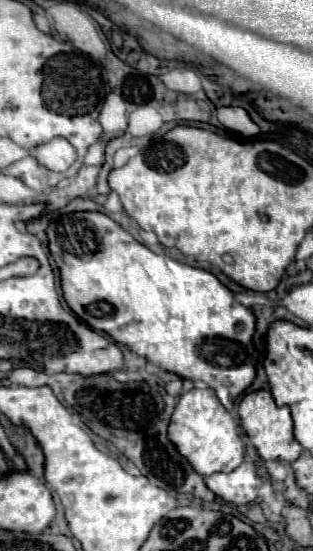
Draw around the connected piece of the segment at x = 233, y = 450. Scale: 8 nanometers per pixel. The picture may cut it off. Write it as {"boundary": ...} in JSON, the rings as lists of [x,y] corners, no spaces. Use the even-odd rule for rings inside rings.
{"boundary":[[[190,389],[178,399],[168,437],[202,477],[218,471],[234,471],[244,461],[244,441],[238,435],[232,415],[222,407],[212,389]]]}

